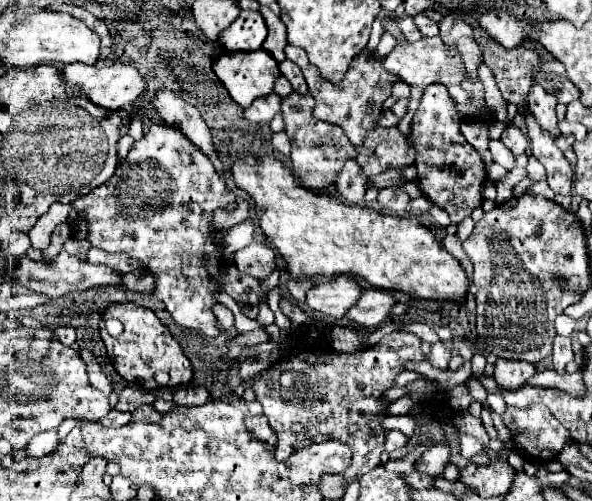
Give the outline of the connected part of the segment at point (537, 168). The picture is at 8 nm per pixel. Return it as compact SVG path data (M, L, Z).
M529 158L529 164L527 164L527 172L529 172L529 178L533 180L545 180L545 174L543 174L543 166L537 158Z

